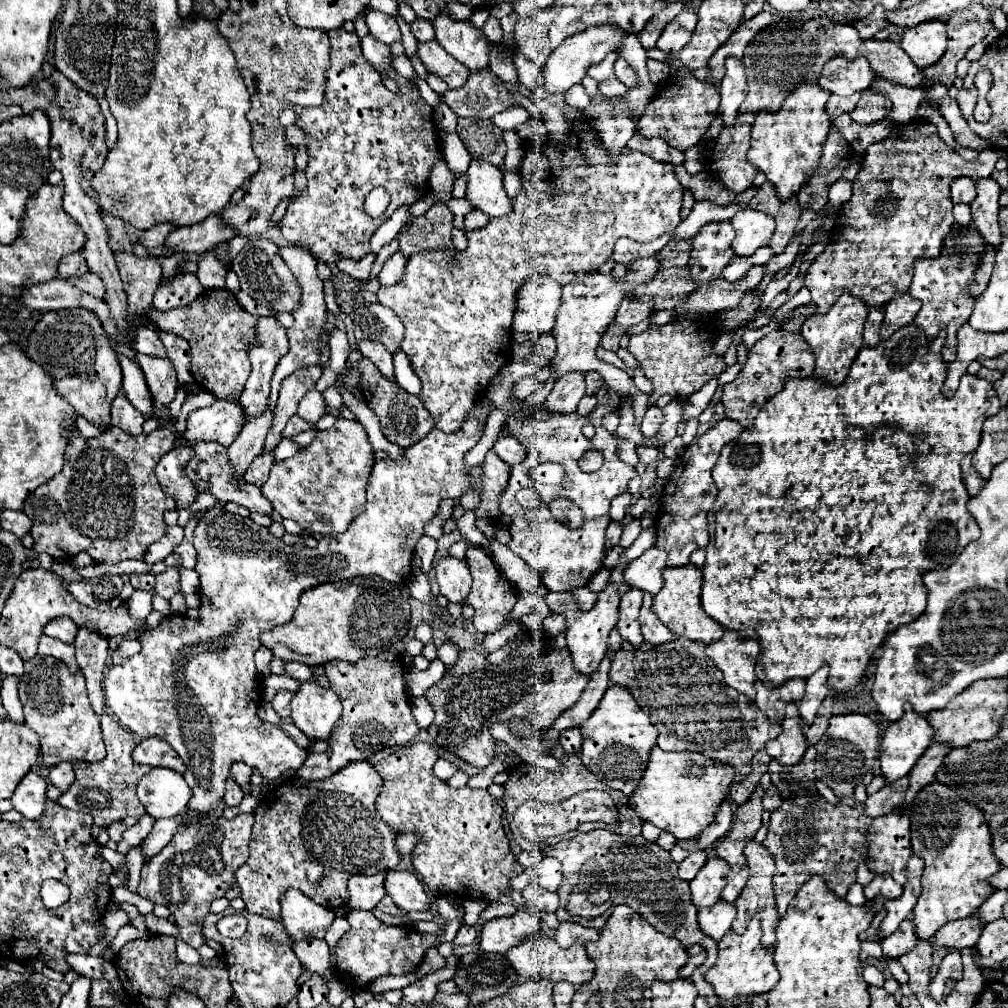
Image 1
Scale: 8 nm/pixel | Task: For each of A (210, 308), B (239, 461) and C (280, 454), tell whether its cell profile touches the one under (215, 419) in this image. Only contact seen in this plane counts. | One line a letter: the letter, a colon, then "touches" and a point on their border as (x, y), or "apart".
A: touches (228, 398)
B: touches (237, 434)
C: apart

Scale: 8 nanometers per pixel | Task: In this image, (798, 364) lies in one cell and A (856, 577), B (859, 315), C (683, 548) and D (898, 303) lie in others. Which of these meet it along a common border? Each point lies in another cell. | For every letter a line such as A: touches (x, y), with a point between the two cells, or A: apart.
A: touches (775, 395)
B: touches (811, 351)
C: touches (734, 420)
D: apart

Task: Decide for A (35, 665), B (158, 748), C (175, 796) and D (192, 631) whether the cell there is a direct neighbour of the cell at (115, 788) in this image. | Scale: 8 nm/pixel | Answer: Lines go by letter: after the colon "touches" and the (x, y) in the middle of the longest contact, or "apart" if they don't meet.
A: touches (104, 747)
B: touches (135, 760)
C: touches (137, 794)
D: touches (122, 725)

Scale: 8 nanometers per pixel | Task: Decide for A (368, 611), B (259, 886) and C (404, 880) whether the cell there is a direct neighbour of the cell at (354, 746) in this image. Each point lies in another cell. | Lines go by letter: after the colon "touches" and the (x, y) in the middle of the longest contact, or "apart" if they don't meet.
A: touches (355, 661)
B: touches (333, 774)
C: apart

